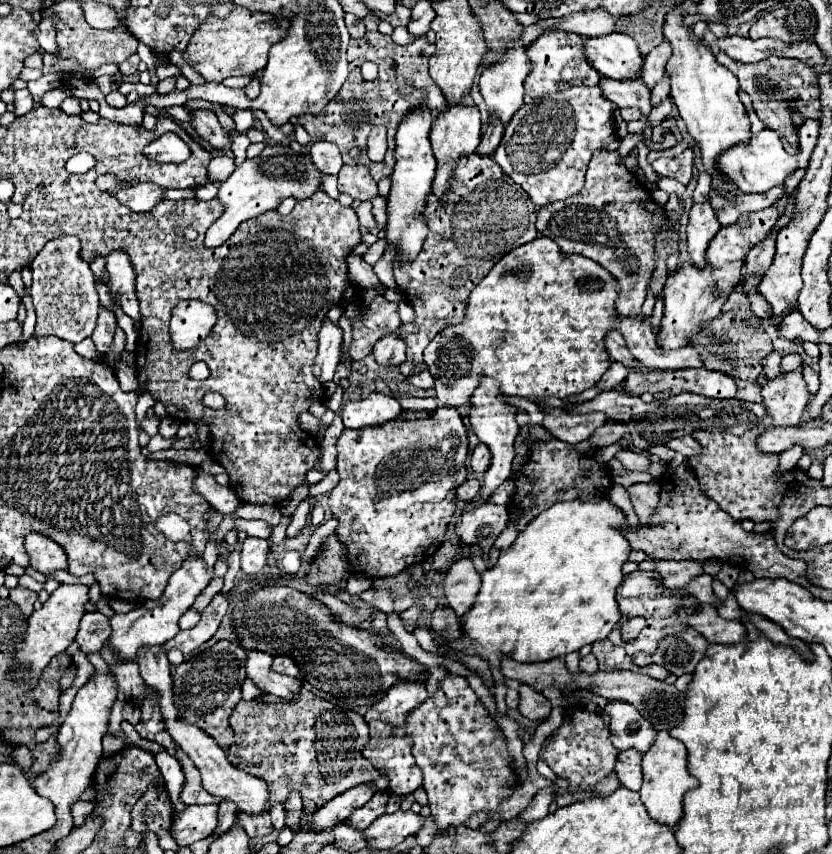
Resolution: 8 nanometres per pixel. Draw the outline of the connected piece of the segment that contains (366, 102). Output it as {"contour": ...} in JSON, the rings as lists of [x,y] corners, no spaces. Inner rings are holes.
{"contour":[[[367,14],[363,18],[363,22],[367,26],[367,34],[359,40],[351,40],[349,48],[347,48],[347,60],[349,60],[349,70],[351,72],[349,72],[349,78],[343,84],[341,92],[333,98],[333,102],[327,106],[327,110],[323,110],[323,114],[319,114],[319,116],[299,116],[299,124],[311,136],[317,136],[321,140],[337,144],[341,154],[343,154],[345,164],[357,162],[357,164],[369,166],[371,176],[379,182],[381,178],[391,176],[391,170],[393,170],[393,164],[395,164],[395,158],[393,158],[395,130],[401,124],[401,120],[405,118],[405,114],[413,106],[425,102],[429,106],[431,114],[437,116],[437,114],[447,110],[447,100],[445,100],[445,96],[441,96],[441,90],[437,88],[437,84],[433,84],[433,80],[427,72],[427,62],[435,52],[435,46],[427,44],[427,38],[419,38],[409,46],[397,46],[391,40],[391,36],[383,36],[375,28],[379,24],[379,18],[375,14]],[[365,60],[371,60],[379,66],[379,78],[373,80],[373,82],[365,82],[359,76],[359,66]],[[377,124],[387,126],[387,132],[389,132],[389,150],[387,150],[385,160],[379,162],[379,164],[375,164],[367,158],[367,136],[369,136],[371,128],[377,126]],[[351,148],[359,148],[361,156],[353,160],[349,156]]]}

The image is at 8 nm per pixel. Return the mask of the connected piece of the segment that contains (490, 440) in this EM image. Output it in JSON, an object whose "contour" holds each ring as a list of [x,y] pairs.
{"contour":[[[485,378],[481,380],[481,384],[475,388],[473,396],[471,396],[471,410],[469,410],[469,422],[473,426],[473,432],[477,434],[477,438],[487,444],[487,448],[491,450],[491,464],[487,468],[487,472],[483,474],[483,488],[481,488],[481,500],[475,502],[475,504],[469,504],[465,508],[465,512],[469,512],[471,508],[475,508],[477,504],[483,504],[487,502],[489,494],[493,490],[497,490],[505,480],[507,476],[511,474],[511,462],[515,458],[515,450],[513,450],[513,442],[515,442],[515,436],[519,434],[519,424],[515,422],[515,414],[517,414],[517,408],[507,404],[503,392],[499,390],[499,384],[497,380],[493,378]]]}

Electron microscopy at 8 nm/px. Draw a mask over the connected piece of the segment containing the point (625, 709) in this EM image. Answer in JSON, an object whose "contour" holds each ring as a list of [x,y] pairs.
{"contour":[[[609,702],[605,712],[611,716],[611,742],[617,750],[635,748],[639,752],[647,752],[653,746],[657,732],[635,708],[625,702]]]}

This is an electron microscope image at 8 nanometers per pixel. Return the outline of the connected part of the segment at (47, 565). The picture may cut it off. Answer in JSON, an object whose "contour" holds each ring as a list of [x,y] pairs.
{"contour":[[[27,534],[25,536],[25,550],[31,558],[31,566],[41,572],[49,574],[55,570],[67,570],[67,554],[65,550],[43,534]]]}

